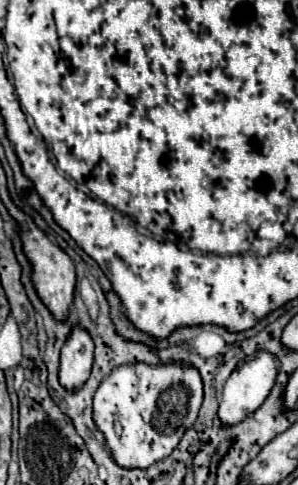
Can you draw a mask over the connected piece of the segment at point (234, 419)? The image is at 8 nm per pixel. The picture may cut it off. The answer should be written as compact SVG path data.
M259 351L257 355L251 355L245 361L241 361L223 387L223 395L221 395L221 403L219 403L219 411L217 411L219 421L225 427L231 427L235 423L241 423L245 417L253 415L267 399L267 395L275 383L275 377L277 377L275 357L267 351Z

